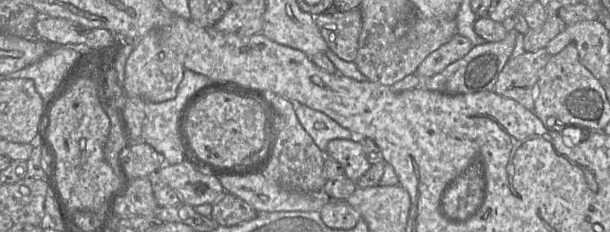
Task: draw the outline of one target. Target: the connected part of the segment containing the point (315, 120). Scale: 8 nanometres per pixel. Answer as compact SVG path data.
M296 100L290 101L300 124L322 152L325 153L327 144L333 139L357 138L352 132L323 112L312 109Z

